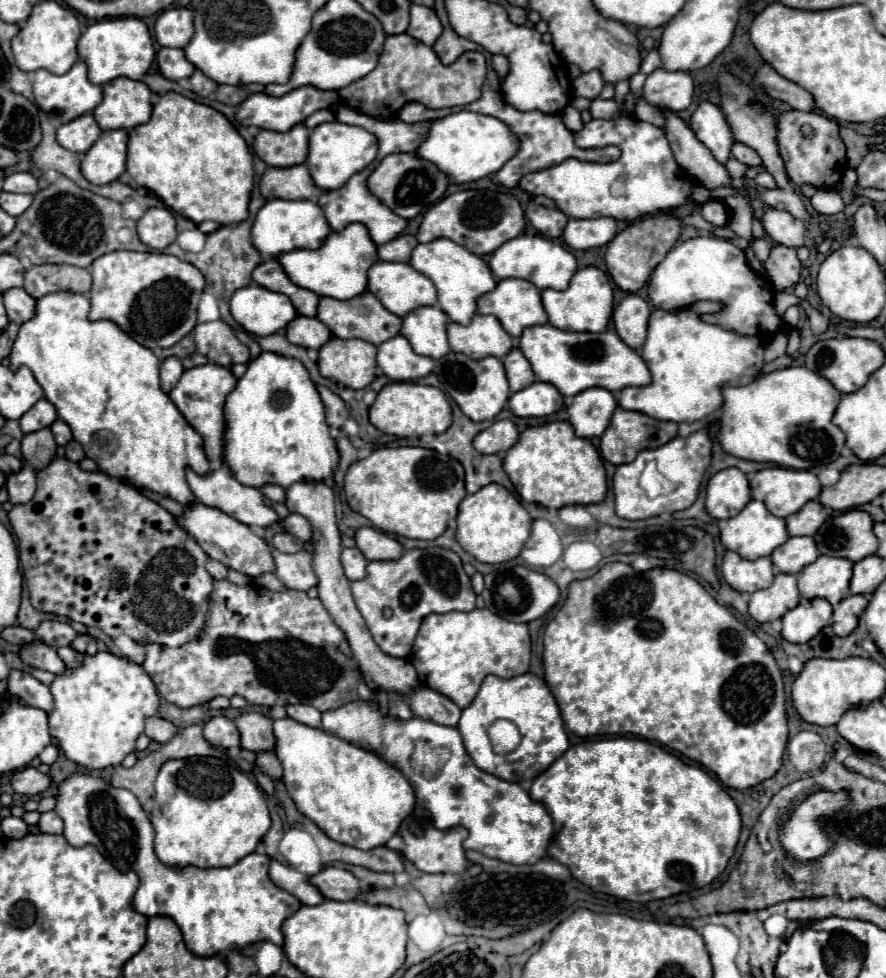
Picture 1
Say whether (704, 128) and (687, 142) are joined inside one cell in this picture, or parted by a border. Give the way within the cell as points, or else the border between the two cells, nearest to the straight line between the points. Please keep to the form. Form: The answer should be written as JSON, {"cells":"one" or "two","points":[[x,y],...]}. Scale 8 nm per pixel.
{"cells":"two","points":[[687,120],[688,126],[695,132],[697,139],[711,150],[717,161],[725,164]]}

